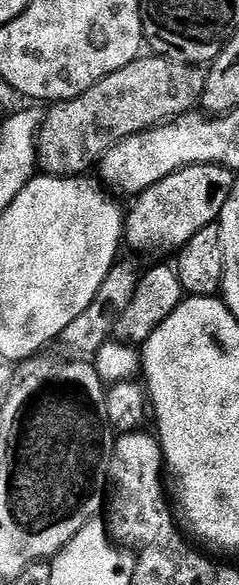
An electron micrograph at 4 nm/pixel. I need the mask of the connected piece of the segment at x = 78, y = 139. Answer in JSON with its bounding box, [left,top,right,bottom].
[38,56,193,178]

